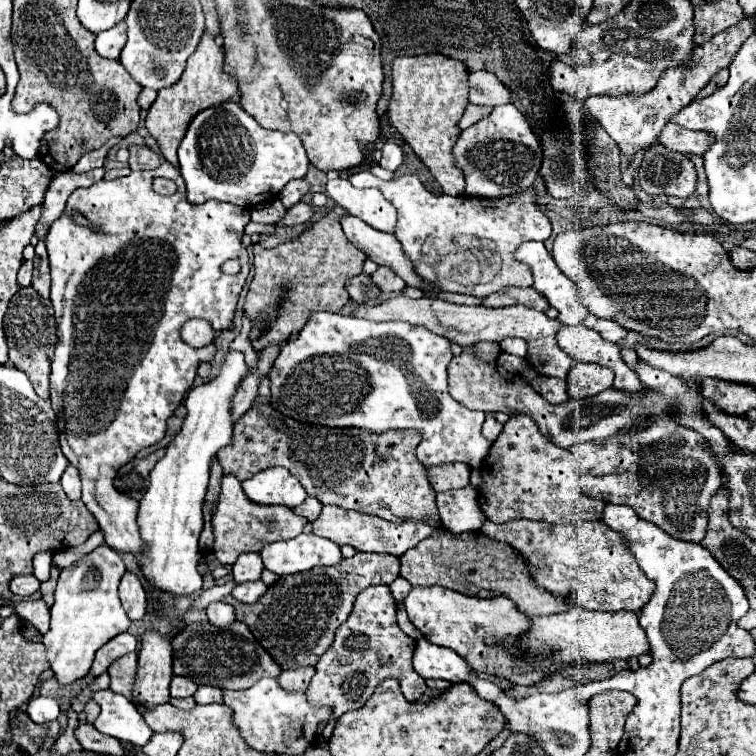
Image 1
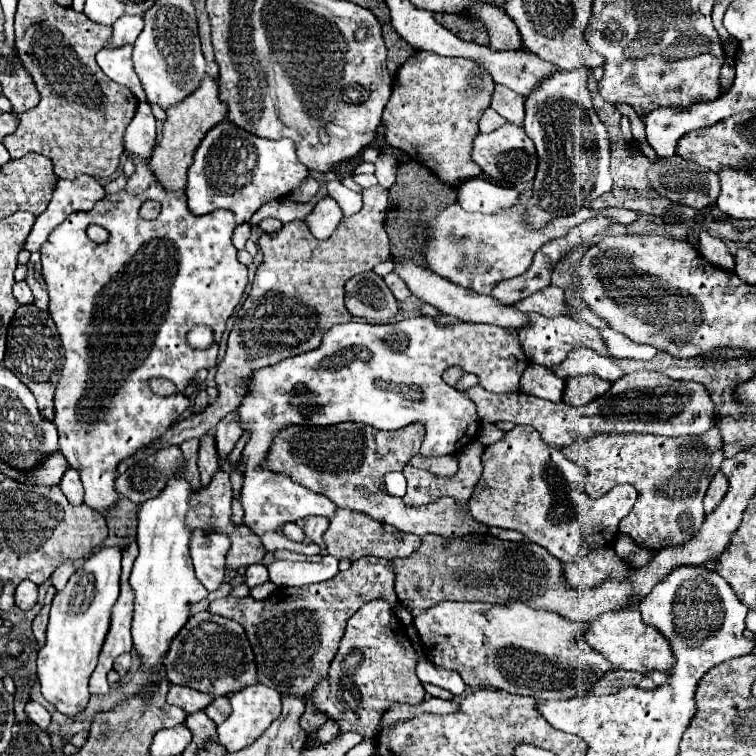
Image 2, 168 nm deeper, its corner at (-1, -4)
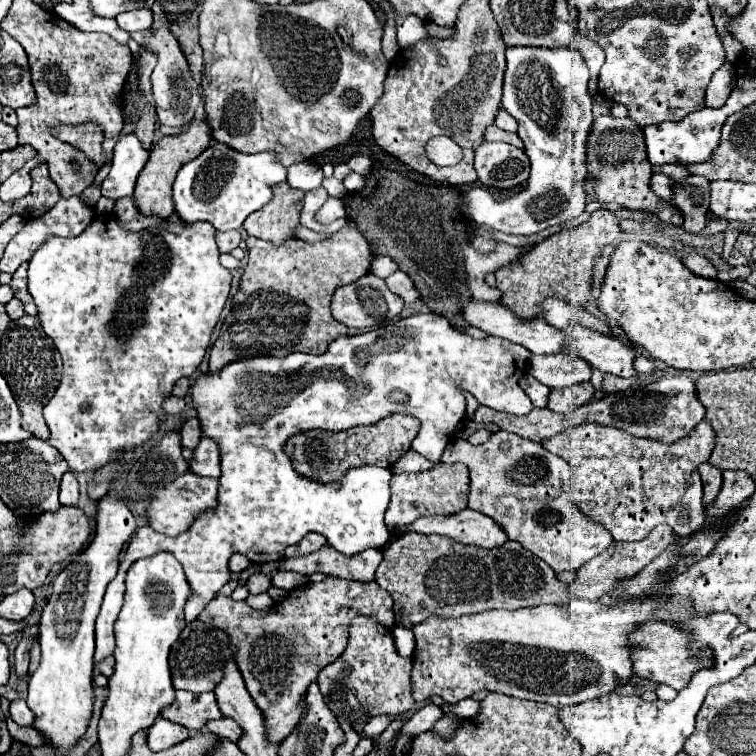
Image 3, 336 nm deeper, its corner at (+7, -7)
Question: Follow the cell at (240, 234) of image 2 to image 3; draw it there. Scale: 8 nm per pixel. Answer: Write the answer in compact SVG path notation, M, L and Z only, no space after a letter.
M238 231L216 233L216 243L218 243L218 249L220 249L222 253L230 253L232 249L238 247L238 243L240 243L240 233L238 233Z

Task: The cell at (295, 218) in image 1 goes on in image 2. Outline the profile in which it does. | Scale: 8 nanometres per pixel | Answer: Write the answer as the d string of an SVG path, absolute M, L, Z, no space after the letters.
M322 198L316 206L314 206L314 210L304 218L304 222L308 224L308 228L312 230L312 234L316 236L316 238L320 238L320 240L324 240L324 238L328 238L332 232L334 232L334 228L338 226L338 222L342 220L342 210L340 210L340 206L336 204L336 200L332 200L332 198Z

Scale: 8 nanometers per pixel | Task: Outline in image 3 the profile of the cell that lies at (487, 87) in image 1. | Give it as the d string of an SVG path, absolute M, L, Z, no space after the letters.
M500 109L500 111L498 111L494 123L496 123L496 127L500 127L500 129L504 129L504 131L516 131L516 129L518 129L516 119L514 119L506 109Z

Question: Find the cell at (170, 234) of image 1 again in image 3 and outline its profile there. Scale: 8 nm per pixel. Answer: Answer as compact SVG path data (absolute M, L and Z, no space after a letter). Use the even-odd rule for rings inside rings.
M98 215L98 217L94 217L94 221L88 225L88 229L82 235L72 237L72 239L52 237L30 259L28 293L32 295L32 299L38 307L38 319L40 319L44 333L54 341L54 345L60 351L62 361L64 361L60 385L58 385L54 397L50 399L50 403L44 407L44 419L46 419L46 425L50 429L48 443L58 449L58 453L68 461L70 469L74 469L74 471L96 471L102 465L106 465L108 461L118 459L118 455L132 451L140 443L146 443L158 431L162 419L166 417L166 413L162 411L162 401L170 395L174 383L180 377L192 377L196 373L196 369L198 369L198 365L200 365L200 361L202 361L202 357L210 345L212 329L220 319L220 313L222 313L224 303L226 303L228 293L230 293L230 281L232 281L230 271L224 269L218 261L220 251L216 247L214 233L216 233L216 229L210 223L192 223L192 225L162 223L162 227L130 233L130 231L120 227L120 223L114 215ZM82 405L88 405L90 411L84 413L80 409Z

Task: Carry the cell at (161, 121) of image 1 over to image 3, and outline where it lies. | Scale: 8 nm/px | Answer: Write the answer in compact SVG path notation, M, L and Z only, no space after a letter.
M194 119L190 125L178 135L178 137L162 137L152 153L148 163L138 175L138 183L134 189L134 203L142 215L156 215L162 219L168 219L174 213L174 201L172 201L172 183L176 179L176 173L192 159L196 159L204 149L210 147L210 127L206 121Z

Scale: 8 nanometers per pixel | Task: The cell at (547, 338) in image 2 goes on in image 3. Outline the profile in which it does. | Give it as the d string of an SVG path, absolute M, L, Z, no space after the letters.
M572 325L564 329L568 343L578 349L578 355L588 361L594 369L604 373L612 373L618 377L634 377L638 375L634 369L636 353L626 343L616 337L606 337L582 325Z

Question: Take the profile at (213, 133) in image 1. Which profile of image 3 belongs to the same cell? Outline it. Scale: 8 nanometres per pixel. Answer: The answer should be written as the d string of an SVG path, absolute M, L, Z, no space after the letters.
M212 143L202 155L180 169L172 199L184 223L208 221L216 231L230 231L240 229L250 213L262 209L272 199L272 185L280 181L286 181L286 167L278 163L274 153L244 155L222 143Z

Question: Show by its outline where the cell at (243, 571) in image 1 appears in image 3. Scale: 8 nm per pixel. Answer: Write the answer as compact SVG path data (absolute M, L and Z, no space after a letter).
M256 573L248 579L246 585L248 585L250 593L266 593L272 587L272 577L264 575L264 573Z

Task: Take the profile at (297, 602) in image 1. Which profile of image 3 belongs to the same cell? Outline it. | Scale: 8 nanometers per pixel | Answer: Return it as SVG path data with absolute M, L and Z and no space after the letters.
M326 577L320 583L304 583L292 589L288 597L270 611L256 611L246 601L216 595L198 619L212 623L228 635L246 689L264 715L268 739L272 739L272 743L282 743L302 717L308 685L326 665L344 653L348 627L356 615L366 615L384 627L392 627L392 597L376 583Z

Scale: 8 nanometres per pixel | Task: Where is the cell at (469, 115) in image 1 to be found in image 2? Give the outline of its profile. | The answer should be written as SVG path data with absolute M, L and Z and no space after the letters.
M486 108L482 118L480 118L480 132L492 132L496 130L498 126L502 126L506 120L498 116L498 112L494 112L492 108Z

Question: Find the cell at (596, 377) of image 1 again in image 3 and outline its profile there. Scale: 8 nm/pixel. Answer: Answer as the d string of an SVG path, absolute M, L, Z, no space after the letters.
M578 383L566 389L552 389L548 399L548 409L556 413L570 413L582 405L586 405L594 395L594 387L590 383Z

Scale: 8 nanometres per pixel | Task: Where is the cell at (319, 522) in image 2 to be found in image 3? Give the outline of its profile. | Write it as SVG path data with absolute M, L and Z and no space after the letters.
M310 533L306 535L298 545L292 545L286 549L286 557L304 557L304 555L310 555L314 551L318 551L322 545L326 543L326 539L318 533Z

